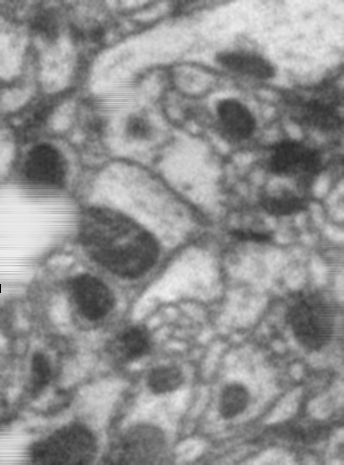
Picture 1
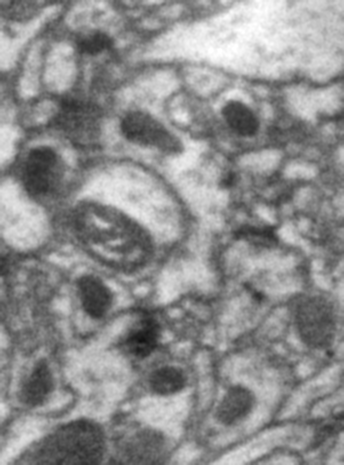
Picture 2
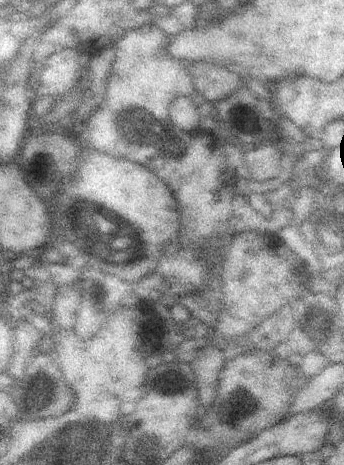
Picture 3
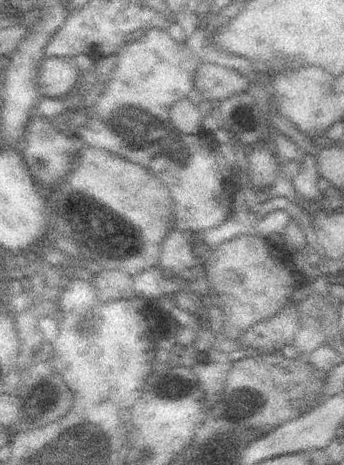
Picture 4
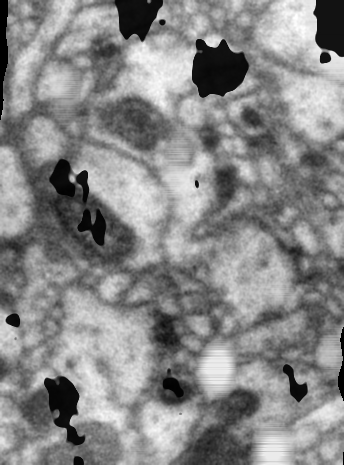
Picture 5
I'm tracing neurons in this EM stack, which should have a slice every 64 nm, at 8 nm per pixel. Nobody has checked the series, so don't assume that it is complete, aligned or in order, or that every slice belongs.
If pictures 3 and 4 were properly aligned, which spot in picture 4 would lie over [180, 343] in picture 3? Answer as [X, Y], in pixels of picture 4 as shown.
[177, 345]

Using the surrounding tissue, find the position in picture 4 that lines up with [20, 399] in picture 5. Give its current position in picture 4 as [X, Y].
[17, 401]

